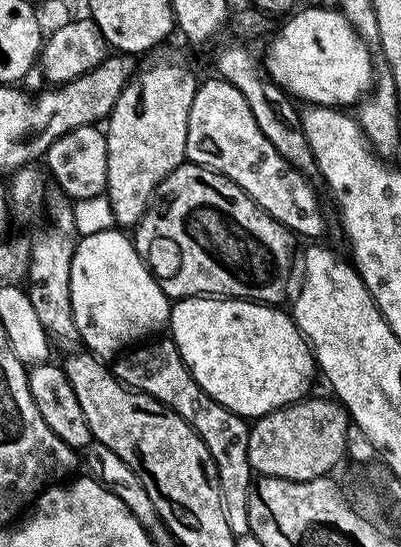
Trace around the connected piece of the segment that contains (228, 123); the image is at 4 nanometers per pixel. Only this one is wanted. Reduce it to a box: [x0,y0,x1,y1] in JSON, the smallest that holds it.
[186,81,320,239]

